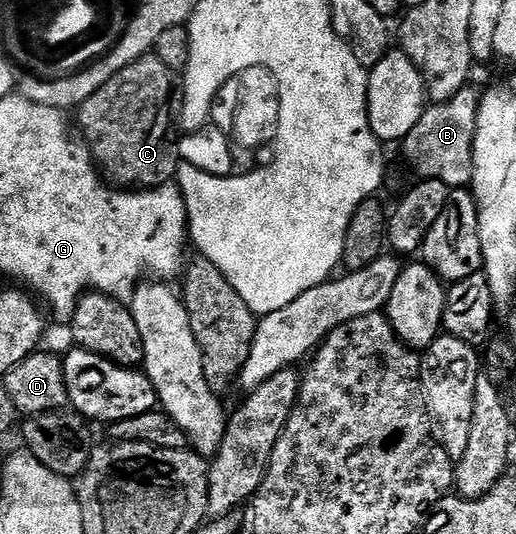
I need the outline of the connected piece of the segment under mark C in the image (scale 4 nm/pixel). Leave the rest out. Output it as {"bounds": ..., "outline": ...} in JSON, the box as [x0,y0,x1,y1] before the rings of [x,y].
{"bounds":[79,57,179,189],"outline":[[[146,57],[135,61],[131,65],[127,65],[127,69],[123,69],[123,73],[115,73],[115,77],[111,77],[111,81],[107,81],[107,85],[103,85],[103,89],[99,89],[99,93],[95,93],[95,97],[91,97],[79,109],[81,115],[81,131],[84,142],[93,153],[93,158],[104,178],[110,184],[116,185],[121,189],[148,189],[151,187],[164,187],[176,176],[179,166],[179,158],[177,159],[177,147],[173,144],[173,119],[175,123],[175,95],[173,99],[173,71],[161,59],[153,59],[154,57]]]}

